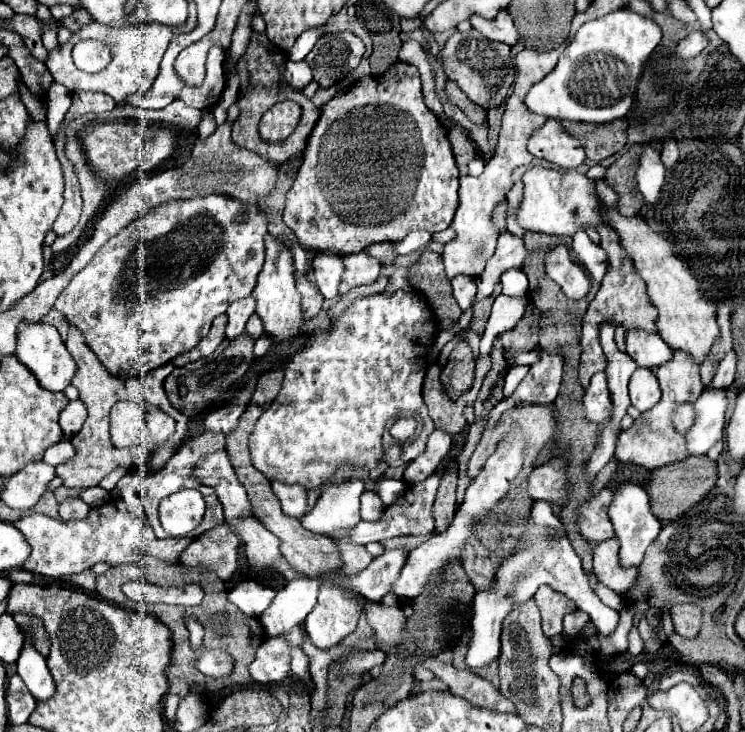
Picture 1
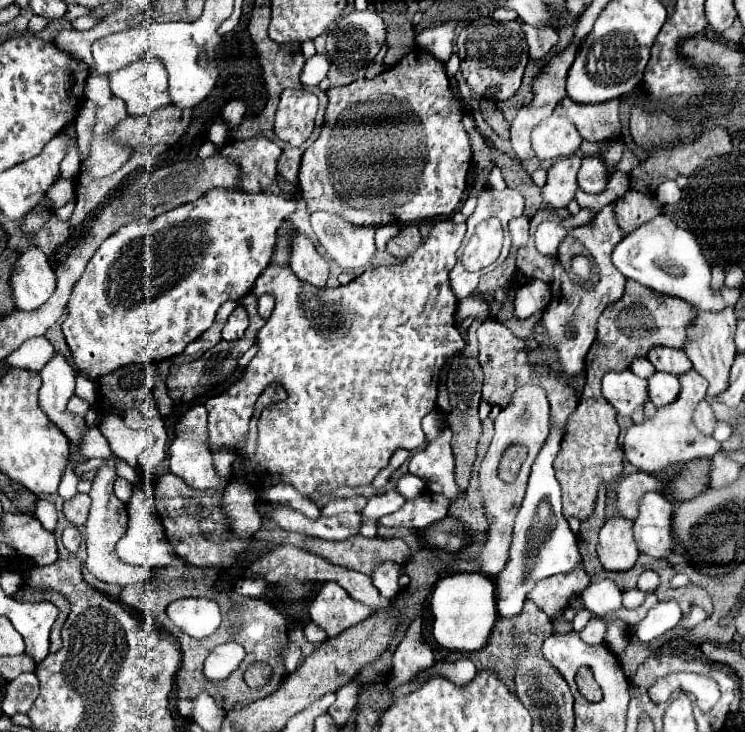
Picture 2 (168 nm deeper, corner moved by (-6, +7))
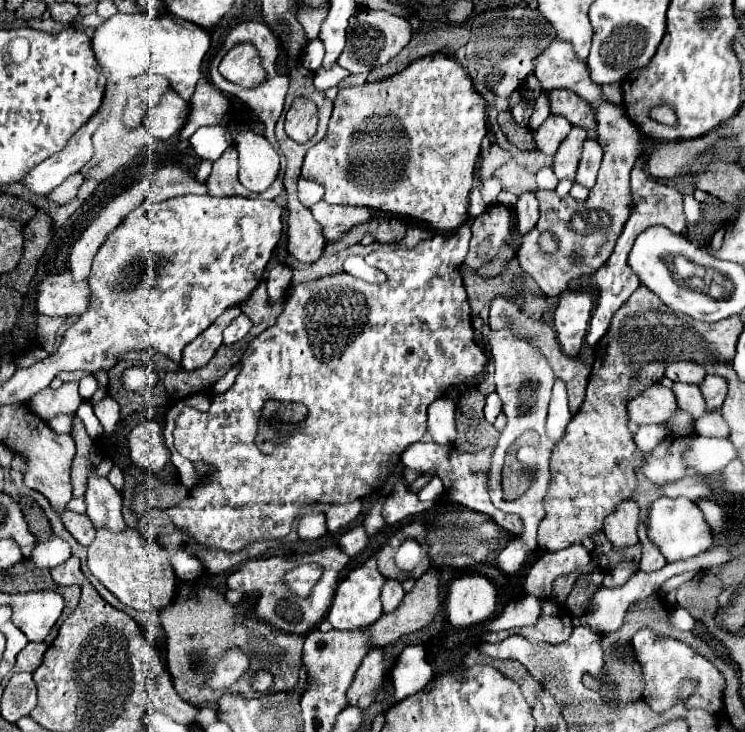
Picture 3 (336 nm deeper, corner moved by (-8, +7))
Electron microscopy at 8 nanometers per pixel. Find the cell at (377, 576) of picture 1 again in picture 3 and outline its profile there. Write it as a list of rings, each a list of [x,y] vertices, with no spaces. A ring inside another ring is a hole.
[[[390,579],[384,589],[382,589],[382,603],[384,603],[384,613],[392,613],[394,609],[398,609],[398,605],[402,603],[404,597],[404,589],[400,585],[400,581]]]

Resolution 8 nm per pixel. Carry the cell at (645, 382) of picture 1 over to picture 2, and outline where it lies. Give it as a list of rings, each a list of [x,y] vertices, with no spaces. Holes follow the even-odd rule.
[[[656,371],[652,377],[648,377],[648,397],[656,407],[672,403],[678,395],[678,389],[680,389],[680,383],[676,375]]]

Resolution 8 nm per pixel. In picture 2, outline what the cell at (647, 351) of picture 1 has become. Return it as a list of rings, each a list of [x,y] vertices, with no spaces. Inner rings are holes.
[[[652,347],[648,351],[648,361],[658,369],[672,375],[682,375],[692,369],[690,359],[680,349],[668,349],[668,347]]]

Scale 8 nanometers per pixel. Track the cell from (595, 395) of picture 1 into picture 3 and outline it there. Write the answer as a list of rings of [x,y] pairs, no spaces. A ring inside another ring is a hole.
[[[654,385],[628,403],[628,417],[638,425],[668,425],[678,411],[672,389],[664,385]]]

